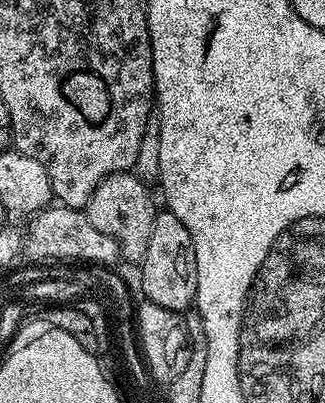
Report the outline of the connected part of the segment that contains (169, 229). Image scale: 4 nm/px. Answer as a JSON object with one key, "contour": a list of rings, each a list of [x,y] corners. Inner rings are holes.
{"contour":[[[167,208],[158,213],[153,222],[151,240],[147,252],[139,263],[141,269],[141,290],[150,302],[159,304],[159,308],[185,312],[197,301],[197,261],[195,244],[191,244],[191,232],[183,228],[179,216]]]}

